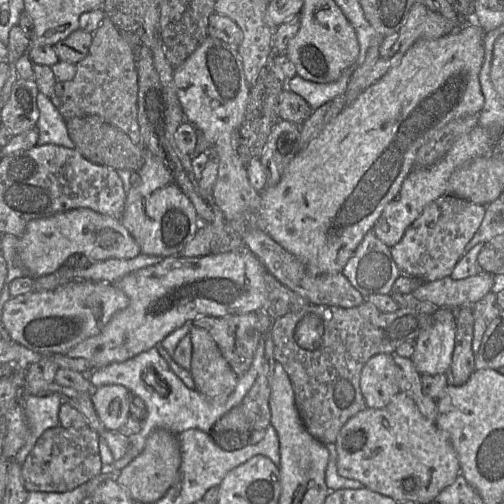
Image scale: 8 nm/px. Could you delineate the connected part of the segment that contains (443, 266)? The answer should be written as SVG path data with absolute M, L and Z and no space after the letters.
M444 194L427 205L407 228L402 239L392 248L391 255L401 275L421 282L433 282L450 277L464 249L480 227L486 207L457 196Z

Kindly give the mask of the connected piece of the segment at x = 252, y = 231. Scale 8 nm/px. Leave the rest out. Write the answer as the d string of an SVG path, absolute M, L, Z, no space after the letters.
M240 129L222 133L213 145L218 157L218 175L212 189L215 203L222 210L225 220L231 222L245 246L261 261L280 283L317 305L353 308L361 305L366 298L355 289L343 273L313 275L290 252L274 241L257 225L260 208L260 193L250 184L245 164L239 155Z

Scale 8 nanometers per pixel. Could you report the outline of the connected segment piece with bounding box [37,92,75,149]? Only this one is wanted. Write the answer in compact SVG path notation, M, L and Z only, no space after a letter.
M43 93L37 95L39 119L37 122L37 145L53 144L68 149L75 145L68 135L66 122L51 100Z

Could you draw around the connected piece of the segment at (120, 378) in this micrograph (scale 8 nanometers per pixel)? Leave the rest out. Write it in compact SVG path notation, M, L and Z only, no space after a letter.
M261 311L257 313L260 323L261 338L259 340L253 361L249 370L243 376L239 377L234 391L224 402L214 402L203 396L196 389L188 388L171 370L156 346L147 351L141 352L124 362L112 363L98 369L94 369L89 373L89 380L95 388L113 384L122 385L127 388L128 391L131 391L139 396L145 403L147 409L147 416L145 420L141 422L140 431L128 438L129 446L126 453L119 460L114 460L114 466L117 471L121 471L142 452L145 442L153 430L162 428L177 435L187 429L196 428L203 432L212 433L211 431L214 423L231 408L240 405L261 370L264 357L265 340L267 335L270 333L273 322L273 319L265 312Z

